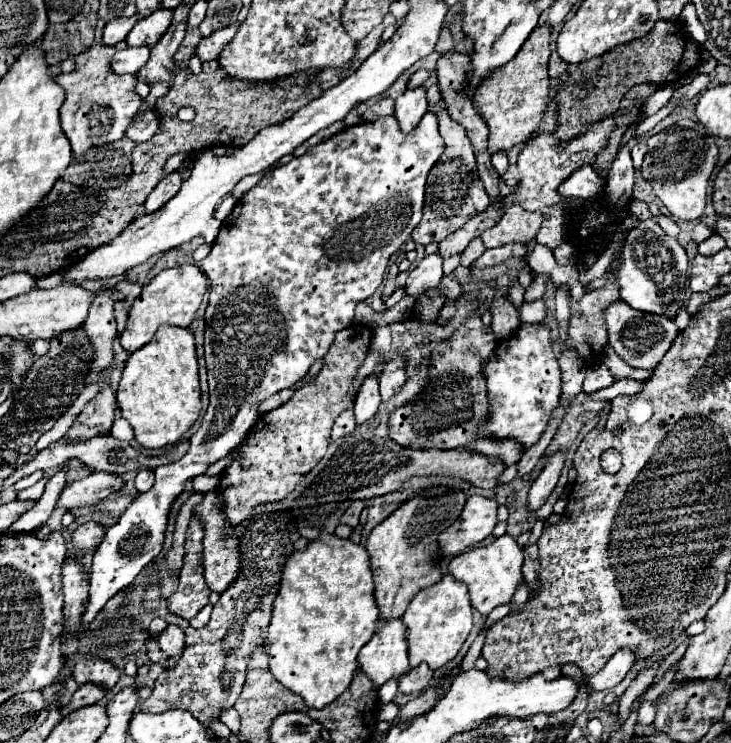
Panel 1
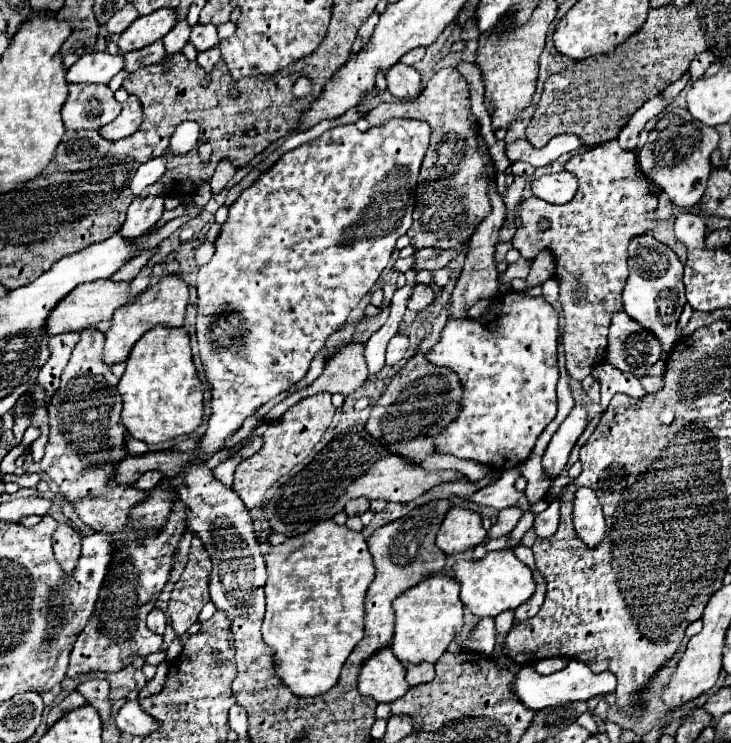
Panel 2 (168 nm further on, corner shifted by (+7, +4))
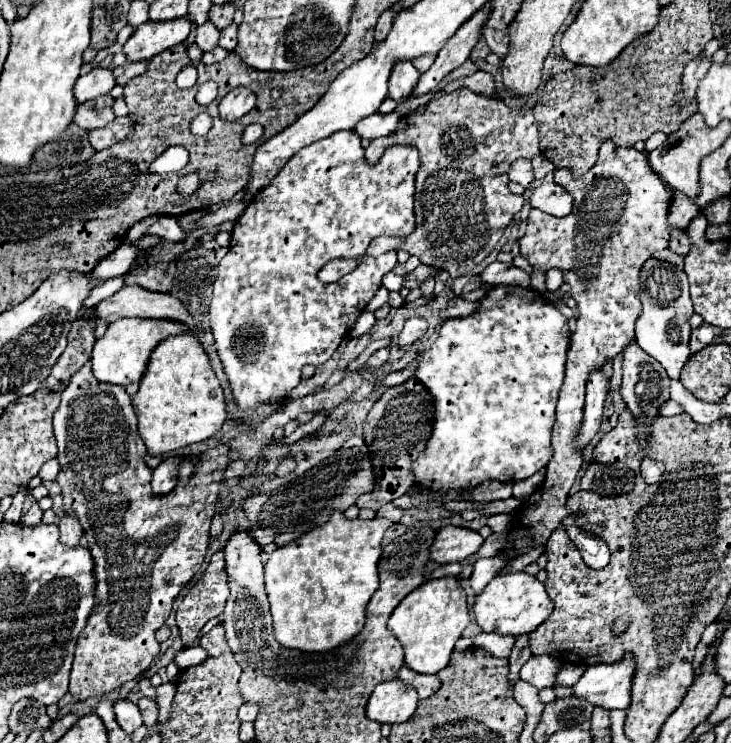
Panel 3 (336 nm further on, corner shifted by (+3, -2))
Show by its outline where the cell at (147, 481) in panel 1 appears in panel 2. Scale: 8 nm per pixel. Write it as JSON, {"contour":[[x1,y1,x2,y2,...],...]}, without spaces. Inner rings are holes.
{"contour":[[147,472,147,474,143,474,143,476,137,480,137,488,141,488,141,490,151,490,151,488,155,488,155,486,161,482,161,478,163,478,163,474,159,474,159,472]]}

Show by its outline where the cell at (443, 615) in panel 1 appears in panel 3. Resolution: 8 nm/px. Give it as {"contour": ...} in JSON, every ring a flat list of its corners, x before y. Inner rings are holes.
{"contour":[[455,576,433,578,415,588,389,618,389,630,405,650,405,664,419,674,437,674,449,664,455,642,469,624,467,598]]}

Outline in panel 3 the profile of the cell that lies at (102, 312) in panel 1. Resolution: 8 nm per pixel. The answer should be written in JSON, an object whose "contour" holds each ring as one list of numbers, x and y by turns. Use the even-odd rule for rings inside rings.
{"contour":[[87,360,83,368,71,376,69,386,61,392,61,404,53,414,53,430,59,446,57,460,61,464,55,482,63,490,63,512,81,522,95,560,97,602,87,626,79,636,69,682,69,692,77,700,85,700,89,696,107,694,125,682,135,680,151,666,155,656,159,656,159,642,155,640,155,632,171,614,173,598,195,576,205,558,209,526,215,514,215,500,219,492,217,480,221,470,231,460,227,456,219,456,209,462,203,460,193,476,193,492,191,482,187,482,185,492,167,494,167,500,155,500,157,494,151,492,151,468,147,468,143,460,147,452,137,432,137,416,131,406,131,396,119,384,97,380,91,372,91,360]]}

